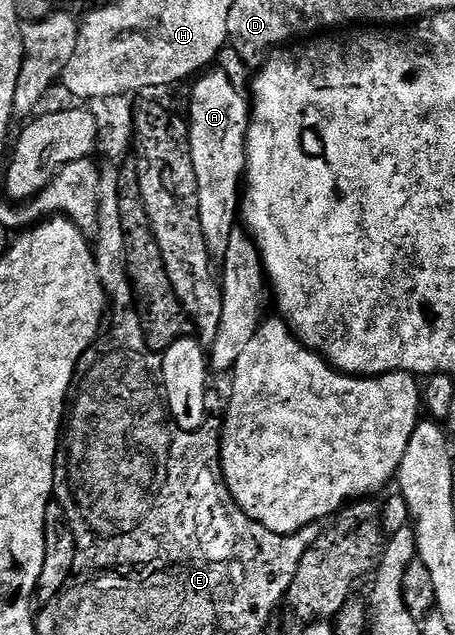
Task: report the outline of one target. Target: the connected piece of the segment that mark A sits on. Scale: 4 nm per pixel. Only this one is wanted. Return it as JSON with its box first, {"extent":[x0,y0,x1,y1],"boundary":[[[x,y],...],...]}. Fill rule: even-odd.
{"extent":[187,71,251,262],"boundary":[[[206,71],[196,81],[198,84],[189,100],[187,123],[189,153],[199,182],[199,218],[209,254],[214,261],[221,262],[227,254],[227,242],[239,224],[239,193],[245,174],[245,143],[249,137],[251,104],[235,90],[223,71],[213,71]]]}

